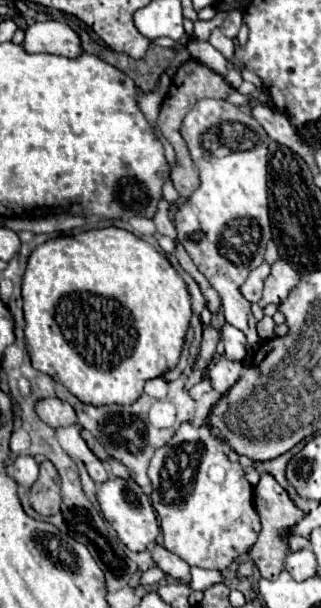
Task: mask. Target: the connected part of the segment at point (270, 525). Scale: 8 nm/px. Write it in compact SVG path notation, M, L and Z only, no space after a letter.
M262 474L258 486L254 488L254 506L262 520L262 532L256 544L248 550L248 556L254 560L254 564L258 564L262 578L276 580L278 574L284 570L284 558L288 554L288 532L304 518L304 514L294 506L286 490L270 474Z

